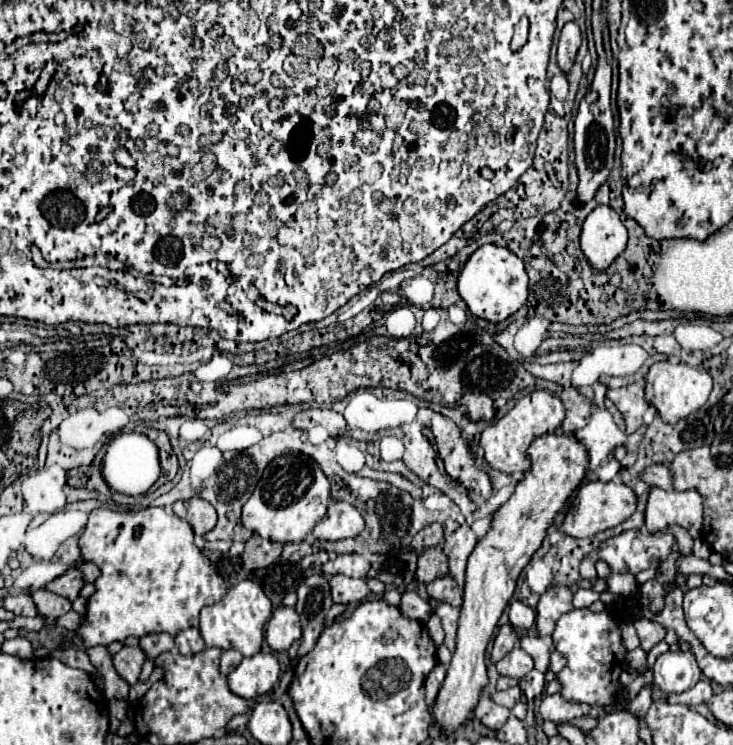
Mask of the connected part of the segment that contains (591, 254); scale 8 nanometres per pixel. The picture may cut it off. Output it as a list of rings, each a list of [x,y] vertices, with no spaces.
[[[596,206],[582,224],[580,248],[596,272],[604,272],[624,252],[626,242],[626,226],[610,206]]]

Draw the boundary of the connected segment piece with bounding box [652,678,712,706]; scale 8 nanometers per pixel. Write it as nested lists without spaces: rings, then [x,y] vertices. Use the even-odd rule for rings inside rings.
[[[702,678],[694,688],[680,694],[666,694],[656,684],[652,684],[652,700],[658,700],[658,702],[670,702],[670,704],[680,702],[686,706],[698,706],[702,702],[708,702],[710,698],[712,698],[712,686],[710,686],[710,680],[706,678]]]

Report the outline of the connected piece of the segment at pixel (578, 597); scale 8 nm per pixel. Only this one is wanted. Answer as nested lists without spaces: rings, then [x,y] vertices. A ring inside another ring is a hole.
[[[578,590],[578,592],[574,594],[574,606],[576,606],[576,608],[584,608],[584,606],[596,602],[596,600],[598,600],[598,594],[592,592],[592,590]]]

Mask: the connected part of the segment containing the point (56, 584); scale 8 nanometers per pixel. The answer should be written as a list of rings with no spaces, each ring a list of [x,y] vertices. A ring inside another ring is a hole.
[[[74,568],[74,570],[64,572],[60,578],[52,580],[50,584],[46,584],[46,590],[54,592],[54,594],[58,594],[58,596],[62,596],[62,598],[68,598],[70,602],[74,602],[74,600],[78,598],[78,594],[80,594],[82,586],[84,586],[84,578],[82,578],[82,574]]]

